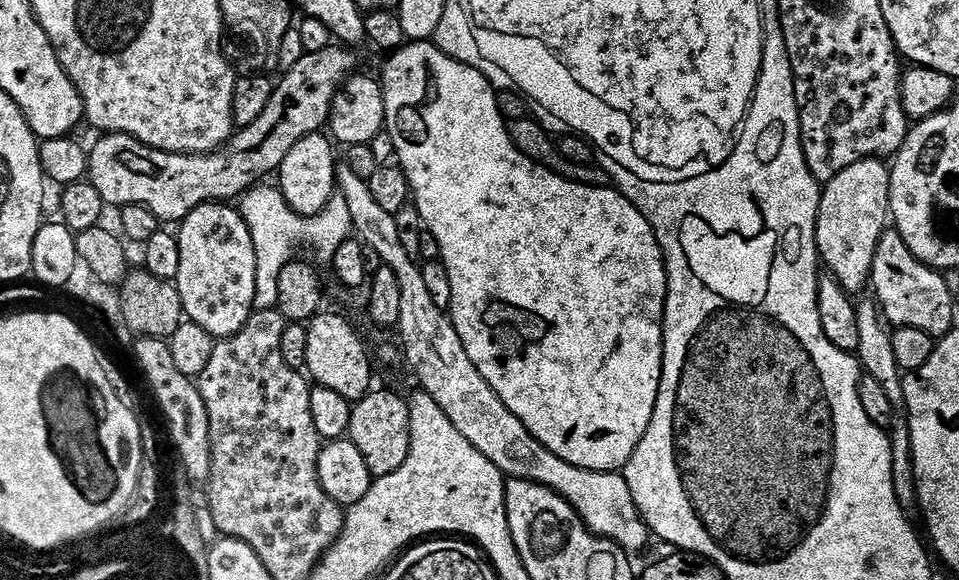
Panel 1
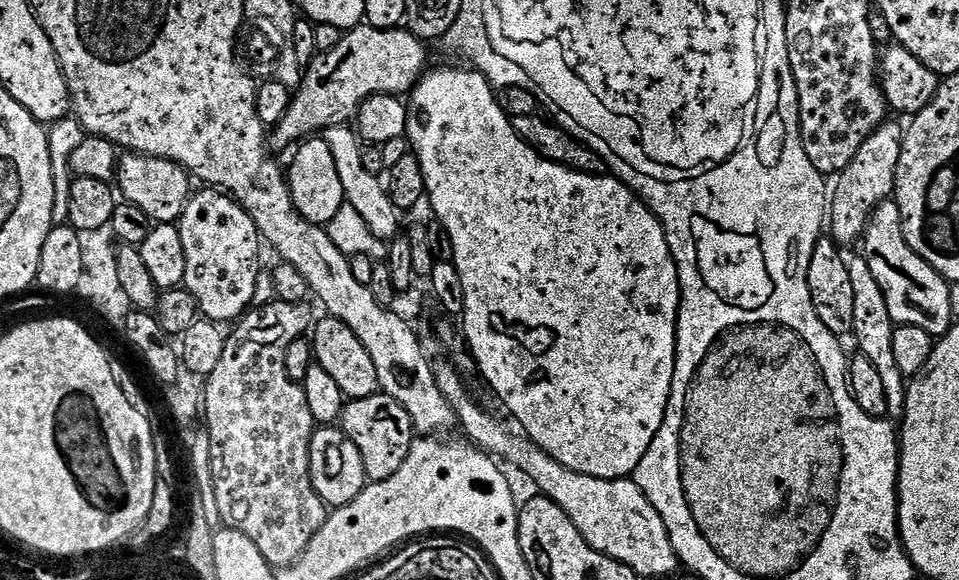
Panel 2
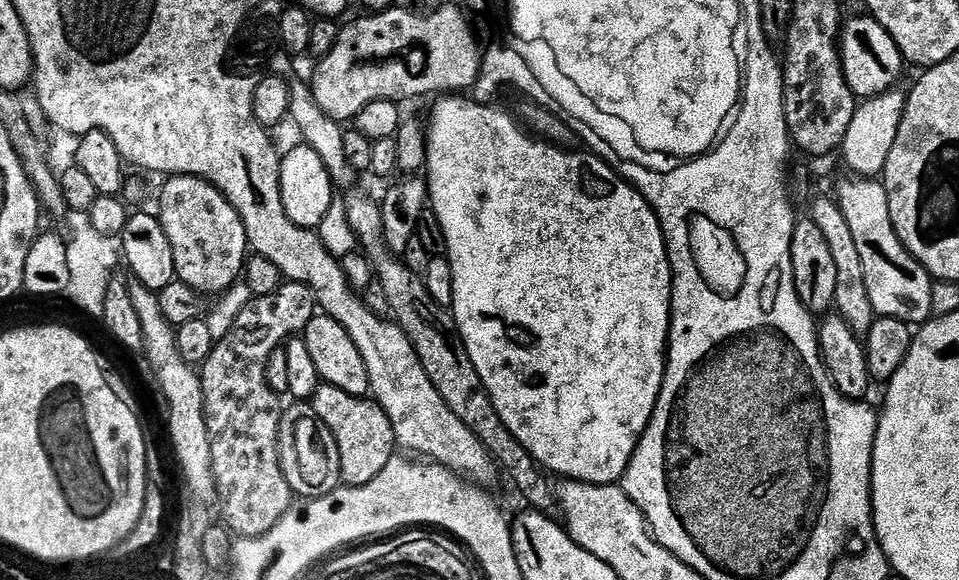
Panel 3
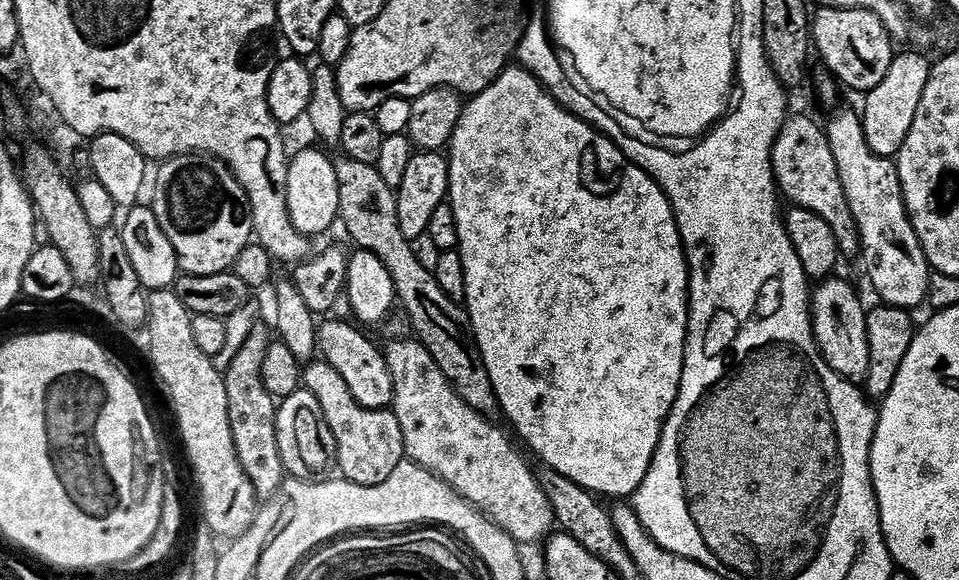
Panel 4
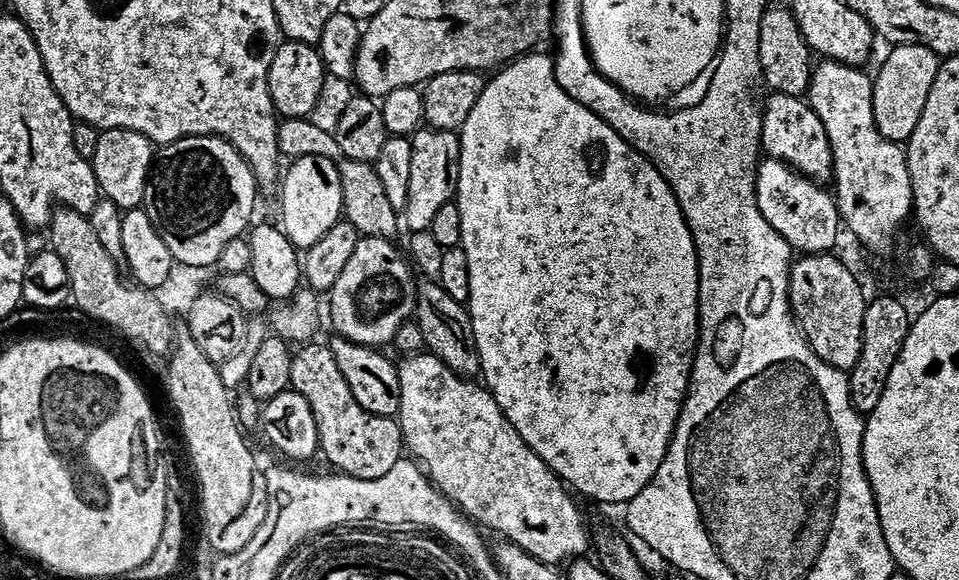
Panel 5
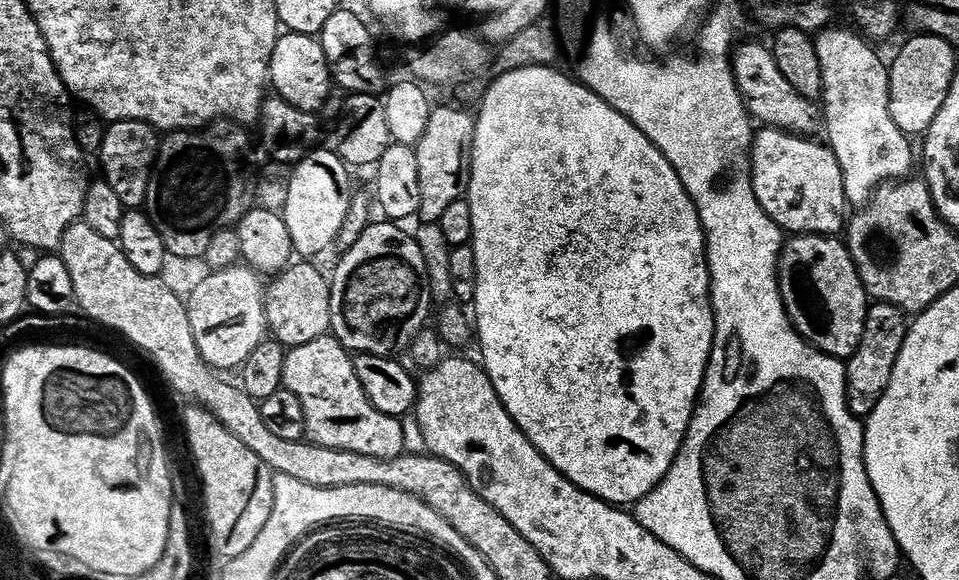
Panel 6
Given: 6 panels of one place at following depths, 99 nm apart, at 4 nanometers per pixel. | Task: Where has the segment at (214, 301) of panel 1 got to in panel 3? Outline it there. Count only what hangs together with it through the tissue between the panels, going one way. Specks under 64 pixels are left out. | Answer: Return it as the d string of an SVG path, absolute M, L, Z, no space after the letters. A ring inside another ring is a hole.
M173 175L164 184L158 219L174 252L176 275L201 294L224 294L241 279L250 256L246 226L234 206L200 176Z

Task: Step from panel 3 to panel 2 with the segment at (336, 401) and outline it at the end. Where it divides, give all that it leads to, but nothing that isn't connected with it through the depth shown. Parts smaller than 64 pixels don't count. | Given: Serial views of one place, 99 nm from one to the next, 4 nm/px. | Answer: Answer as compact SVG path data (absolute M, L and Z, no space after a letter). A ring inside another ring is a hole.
M377 394L361 400L348 400L338 419L343 435L358 448L369 481L385 480L398 470L409 454L414 439L410 414L392 396Z

